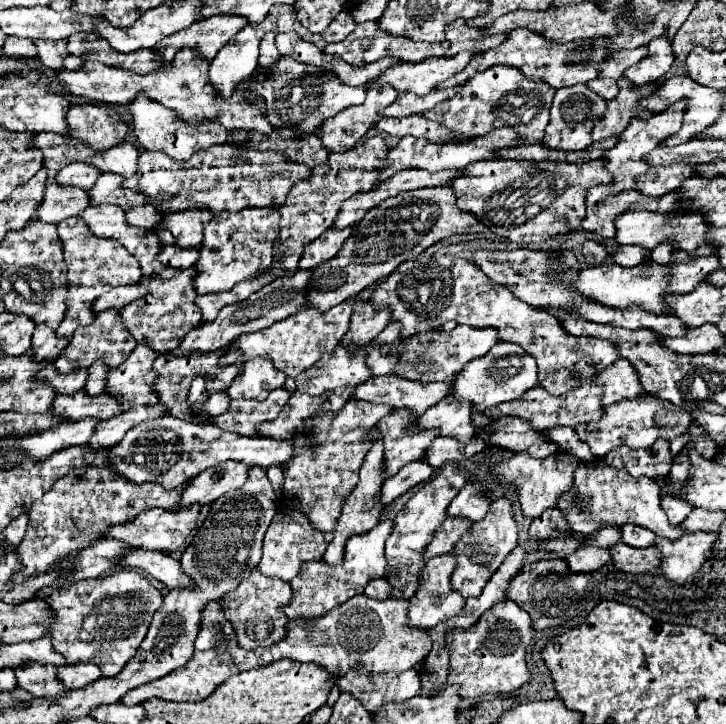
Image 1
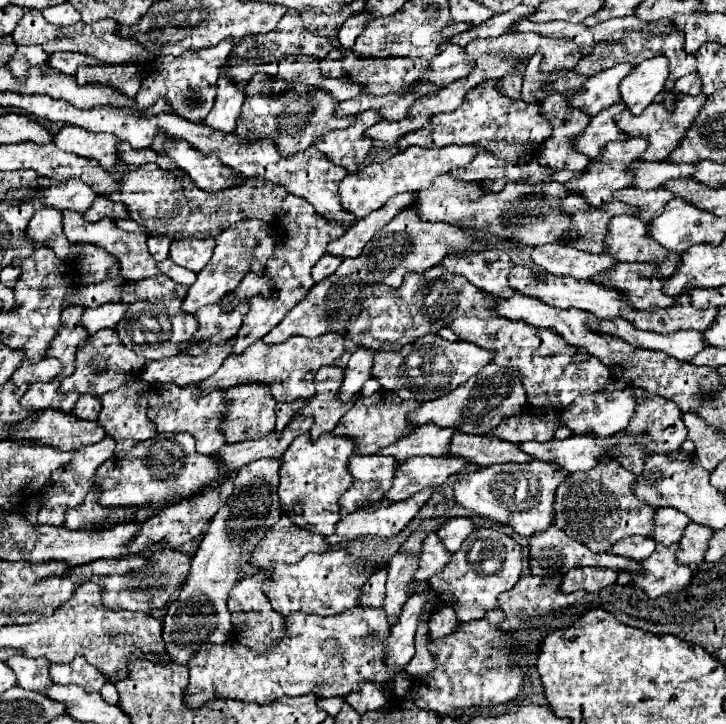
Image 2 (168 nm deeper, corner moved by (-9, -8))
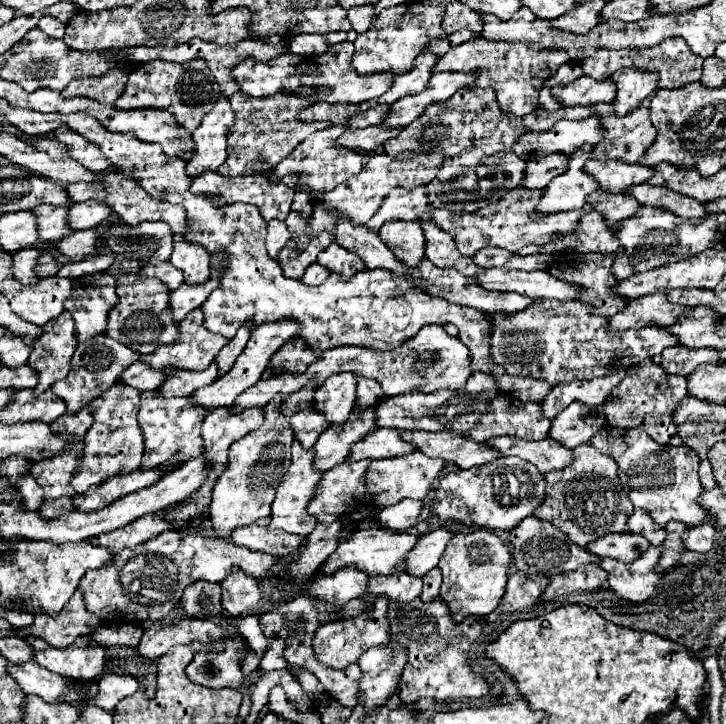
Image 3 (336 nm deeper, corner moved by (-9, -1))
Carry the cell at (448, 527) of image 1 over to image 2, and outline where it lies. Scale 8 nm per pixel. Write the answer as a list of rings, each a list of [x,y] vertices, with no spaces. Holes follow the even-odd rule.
[[[428,534],[428,538],[424,540],[424,548],[422,548],[418,570],[416,570],[414,578],[416,580],[432,578],[432,574],[440,572],[446,566],[448,558],[452,558],[452,554],[444,550],[444,546],[438,540],[438,536],[436,534]]]

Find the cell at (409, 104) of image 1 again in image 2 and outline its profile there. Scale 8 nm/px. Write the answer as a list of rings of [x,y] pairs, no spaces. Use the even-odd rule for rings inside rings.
[[[416,116],[416,118],[404,118],[398,122],[386,122],[380,120],[374,126],[370,126],[364,134],[368,134],[368,138],[374,138],[374,142],[386,142],[386,144],[396,144],[400,136],[420,130],[430,118],[424,116]]]

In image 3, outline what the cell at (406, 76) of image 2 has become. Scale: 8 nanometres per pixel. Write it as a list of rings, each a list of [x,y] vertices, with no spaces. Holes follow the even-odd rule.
[[[330,53],[306,61],[306,65],[302,69],[302,83],[304,85],[330,87],[332,89],[332,93],[328,97],[324,97],[324,101],[330,101],[330,103],[364,103],[364,101],[376,99],[376,97],[380,97],[382,93],[386,93],[390,89],[392,79],[394,77],[390,73],[356,75],[356,69],[352,69],[352,59],[338,61],[336,55],[330,55]]]

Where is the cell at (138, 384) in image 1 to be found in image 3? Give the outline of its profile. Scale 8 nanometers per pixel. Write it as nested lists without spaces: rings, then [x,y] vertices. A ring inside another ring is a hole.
[[[114,383],[104,395],[96,397],[88,403],[88,409],[94,413],[94,425],[84,435],[84,459],[80,465],[80,473],[72,479],[74,491],[80,495],[88,491],[90,485],[102,483],[110,475],[128,473],[140,467],[144,455],[144,437],[138,425],[138,409],[140,409],[140,391],[128,387],[124,383]]]

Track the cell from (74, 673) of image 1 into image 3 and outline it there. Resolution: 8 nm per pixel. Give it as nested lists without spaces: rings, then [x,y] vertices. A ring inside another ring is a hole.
[[[26,639],[36,651],[36,663],[52,673],[70,679],[96,679],[104,671],[104,649],[96,643],[82,643],[92,639],[76,639],[76,643],[54,649],[42,639]]]

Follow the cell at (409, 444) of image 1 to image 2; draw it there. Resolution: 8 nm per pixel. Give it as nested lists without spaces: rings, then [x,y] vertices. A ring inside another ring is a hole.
[[[352,454],[348,460],[348,470],[352,472],[352,488],[340,498],[340,514],[352,514],[368,504],[374,504],[384,498],[390,490],[394,472],[400,464],[392,456],[360,456]]]

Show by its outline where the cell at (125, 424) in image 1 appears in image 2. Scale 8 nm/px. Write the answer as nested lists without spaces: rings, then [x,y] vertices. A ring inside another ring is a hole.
[[[104,438],[98,444],[74,450],[74,456],[68,462],[68,466],[60,466],[60,470],[54,470],[50,474],[50,482],[42,490],[44,506],[40,508],[38,524],[50,524],[50,526],[62,526],[64,524],[64,510],[68,510],[72,506],[80,506],[80,502],[84,502],[84,494],[88,494],[88,490],[92,488],[90,482],[94,480],[98,466],[102,462],[106,462],[108,458],[112,458],[114,446],[116,446],[116,442],[112,442],[110,438]]]

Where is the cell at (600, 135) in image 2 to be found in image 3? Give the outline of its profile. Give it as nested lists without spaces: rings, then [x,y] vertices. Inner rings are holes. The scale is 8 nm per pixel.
[[[590,115],[580,121],[558,121],[548,131],[530,131],[520,141],[516,141],[516,147],[512,151],[524,159],[532,159],[536,155],[548,155],[548,153],[566,153],[572,155],[582,145],[598,145],[604,139],[604,127],[598,119],[598,115]]]

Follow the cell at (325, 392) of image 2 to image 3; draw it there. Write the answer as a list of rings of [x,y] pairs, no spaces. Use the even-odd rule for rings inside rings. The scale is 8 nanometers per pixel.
[[[308,383],[308,387],[302,387],[300,391],[288,395],[280,405],[282,415],[290,423],[294,437],[302,443],[304,449],[310,449],[316,443],[318,435],[330,425],[324,413],[316,411],[314,407],[314,391],[316,383]]]

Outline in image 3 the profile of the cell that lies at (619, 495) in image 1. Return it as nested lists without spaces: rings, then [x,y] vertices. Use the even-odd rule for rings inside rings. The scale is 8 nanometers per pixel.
[[[592,445],[576,447],[574,455],[576,459],[568,467],[544,475],[546,499],[544,505],[534,511],[534,517],[550,521],[574,543],[586,547],[588,543],[604,537],[606,533],[626,531],[634,505],[628,501],[628,495],[620,485],[618,465],[610,455],[600,453]]]

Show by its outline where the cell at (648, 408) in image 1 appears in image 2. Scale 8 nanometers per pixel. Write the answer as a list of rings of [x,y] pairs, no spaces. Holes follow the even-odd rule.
[[[582,434],[582,436],[570,436],[566,440],[552,440],[552,442],[524,442],[520,444],[520,450],[524,450],[534,460],[558,464],[566,472],[578,472],[578,470],[592,470],[602,454],[606,454],[604,442],[612,440],[616,436],[598,438],[594,434]]]

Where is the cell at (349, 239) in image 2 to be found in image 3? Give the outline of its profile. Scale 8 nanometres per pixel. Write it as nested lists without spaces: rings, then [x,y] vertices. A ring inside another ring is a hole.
[[[330,245],[330,247],[326,247],[326,249],[320,253],[318,263],[324,265],[324,267],[328,267],[332,273],[344,275],[344,279],[348,279],[348,275],[354,275],[354,273],[360,271],[360,269],[366,269],[364,261],[362,261],[356,253],[346,251],[346,249],[340,247],[340,245]]]

